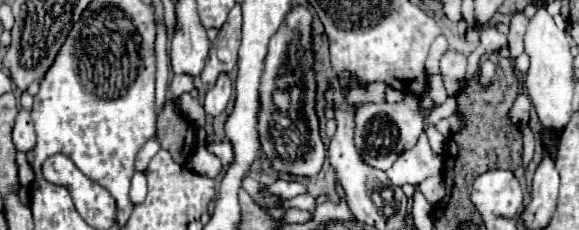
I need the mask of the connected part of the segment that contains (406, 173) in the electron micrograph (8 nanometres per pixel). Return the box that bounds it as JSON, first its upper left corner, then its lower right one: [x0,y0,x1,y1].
[387,132,443,186]

